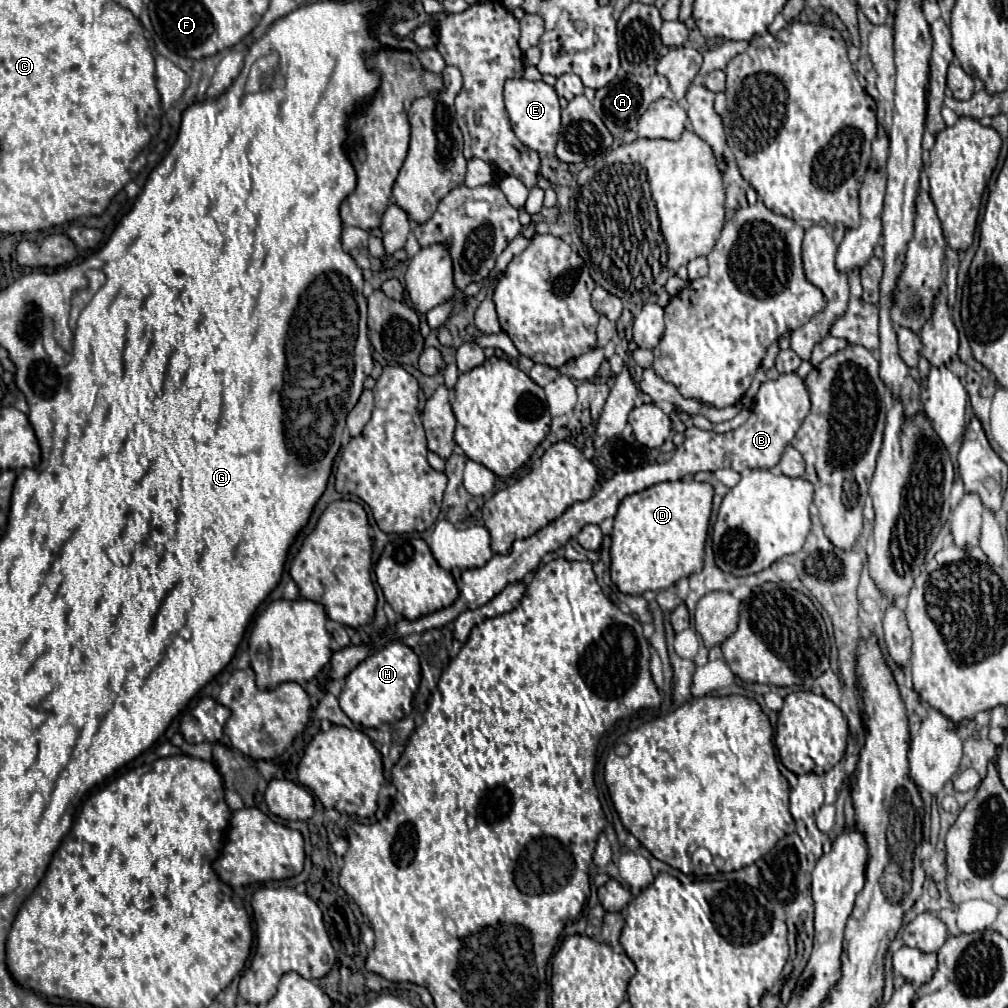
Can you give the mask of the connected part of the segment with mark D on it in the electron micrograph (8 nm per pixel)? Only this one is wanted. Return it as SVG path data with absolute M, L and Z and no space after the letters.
M680 479L680 481L664 481L658 485L652 485L636 495L630 495L620 503L616 521L614 521L614 531L612 531L610 575L622 593L642 595L644 591L668 589L678 579L702 571L704 545L706 545L710 513L712 513L712 497L714 497L714 489L710 483Z

